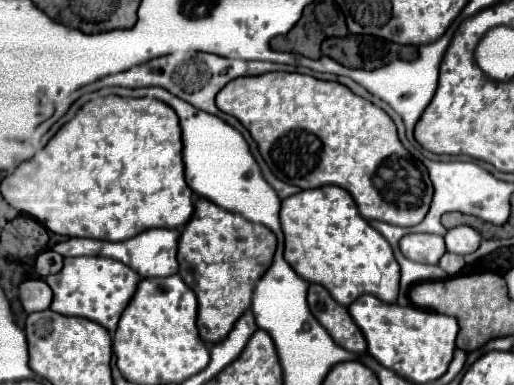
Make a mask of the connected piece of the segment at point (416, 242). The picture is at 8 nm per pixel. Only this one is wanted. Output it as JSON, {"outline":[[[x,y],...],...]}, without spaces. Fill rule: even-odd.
{"outline":[[[407,234],[399,242],[399,248],[405,258],[423,264],[437,264],[439,258],[445,254],[443,236],[435,234]]]}

